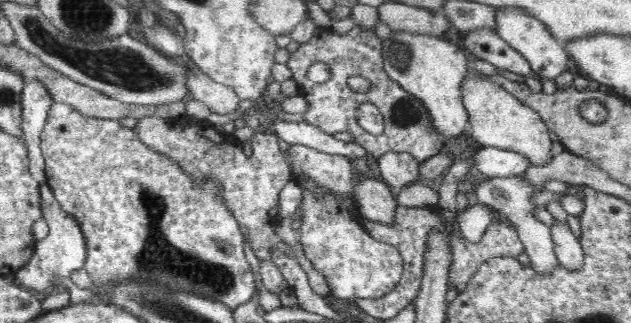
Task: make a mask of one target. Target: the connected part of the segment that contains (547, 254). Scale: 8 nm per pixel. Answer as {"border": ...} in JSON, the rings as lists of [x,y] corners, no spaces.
{"border":[[[513,175],[504,178],[489,178],[488,182],[480,184],[475,191],[475,196],[478,197],[480,204],[492,207],[498,215],[502,214],[517,230],[520,241],[523,243],[523,248],[526,254],[528,254],[528,257],[530,257],[529,264],[532,265],[538,273],[542,273],[542,275],[549,275],[551,270],[558,266],[559,262],[555,256],[551,228],[536,219],[534,213],[532,213],[537,208],[534,201],[532,201],[532,196],[542,191],[567,194],[571,192],[567,185],[568,184],[560,180],[550,180],[550,182],[546,182],[542,188],[535,188],[526,178]]]}

